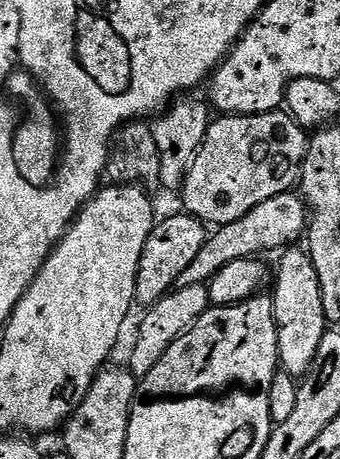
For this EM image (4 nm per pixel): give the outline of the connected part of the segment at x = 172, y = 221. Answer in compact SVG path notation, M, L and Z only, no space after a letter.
M186 212L178 213L164 222L163 219L156 221L145 240L135 285L135 300L140 307L143 305L143 308L150 308L166 294L172 293L179 285L181 272L189 268L189 263L197 257L197 252L201 252L208 240L209 230L203 221Z

